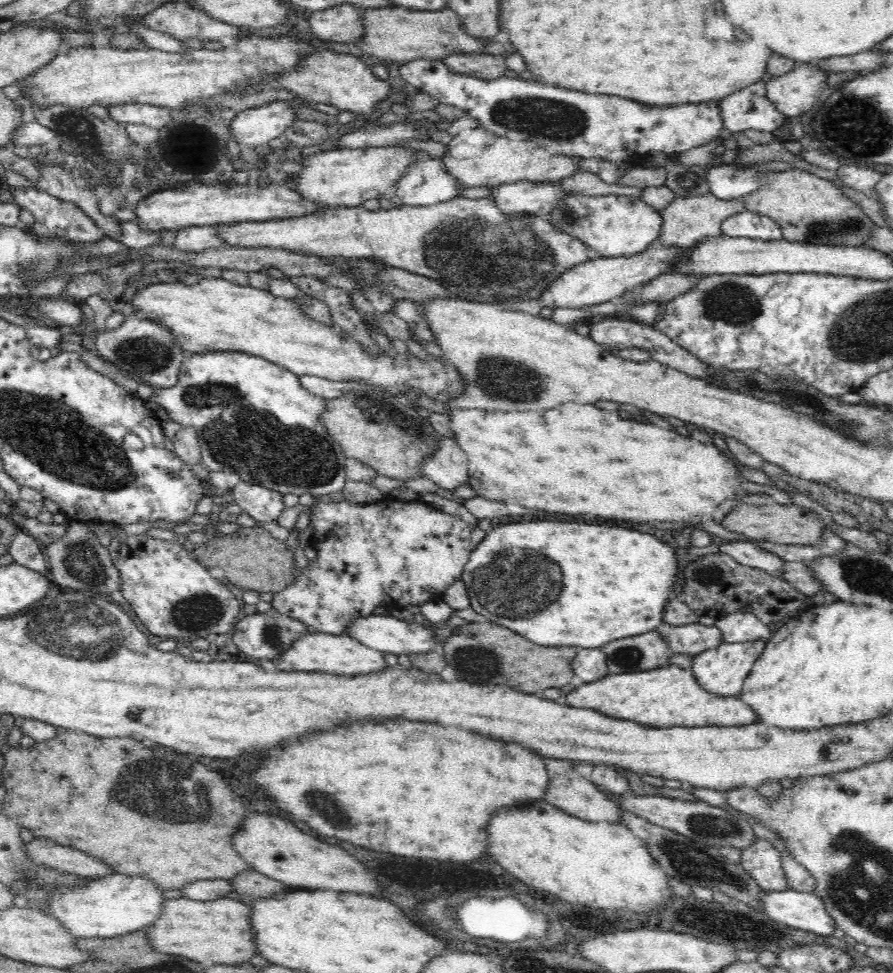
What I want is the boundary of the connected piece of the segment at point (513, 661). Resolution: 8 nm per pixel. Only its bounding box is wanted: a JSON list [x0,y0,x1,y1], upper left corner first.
[441,619,581,694]

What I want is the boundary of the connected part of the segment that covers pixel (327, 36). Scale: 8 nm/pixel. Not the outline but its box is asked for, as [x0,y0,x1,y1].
[308,3,361,44]

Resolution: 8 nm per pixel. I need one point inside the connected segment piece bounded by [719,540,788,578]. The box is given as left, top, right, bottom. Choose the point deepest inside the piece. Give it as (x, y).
(751, 555)

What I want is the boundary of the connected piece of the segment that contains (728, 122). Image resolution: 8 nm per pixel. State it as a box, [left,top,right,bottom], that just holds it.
[721,81,787,132]

